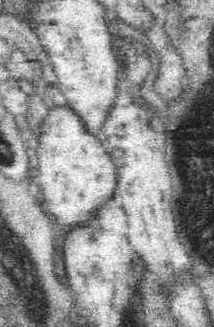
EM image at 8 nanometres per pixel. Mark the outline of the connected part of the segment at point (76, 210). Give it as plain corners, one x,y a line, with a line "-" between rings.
57,107
50,111
42,131
36,149
39,175
33,185
42,207
47,209
45,214
56,224
61,223
67,231
91,228
99,219
97,215
101,216
101,211
117,193
115,165
68,108

